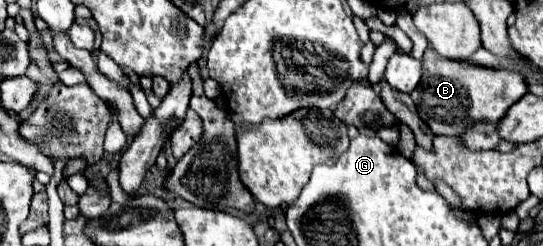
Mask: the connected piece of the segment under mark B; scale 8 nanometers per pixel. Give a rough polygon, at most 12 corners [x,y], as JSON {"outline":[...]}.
{"outline":[[428,47],[410,97],[434,135],[498,123],[522,75]]}

